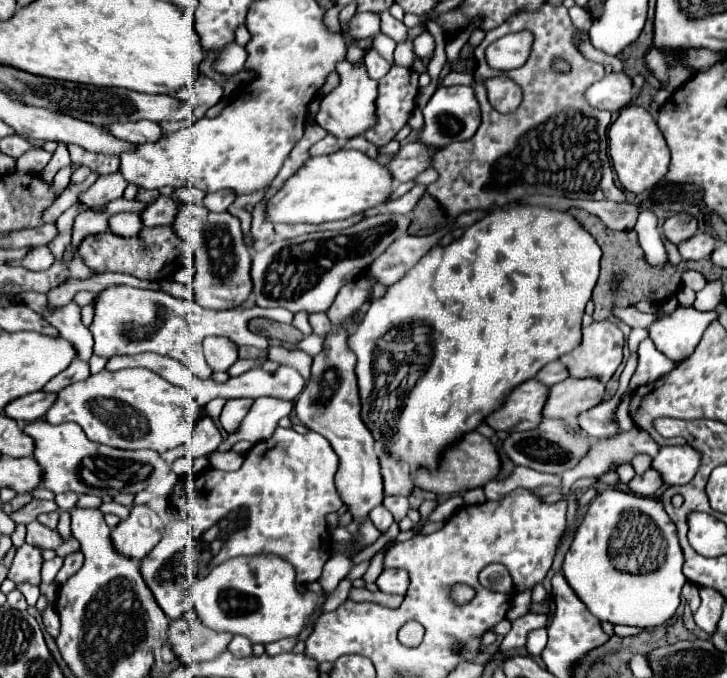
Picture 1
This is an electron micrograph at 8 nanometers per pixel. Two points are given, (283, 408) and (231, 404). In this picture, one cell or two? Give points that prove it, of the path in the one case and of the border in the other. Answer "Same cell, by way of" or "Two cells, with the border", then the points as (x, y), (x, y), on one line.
Two cells, with the border (229, 434), (238, 430), (240, 422), (243, 422), (243, 419), (247, 416), (248, 410), (253, 406), (255, 399)

